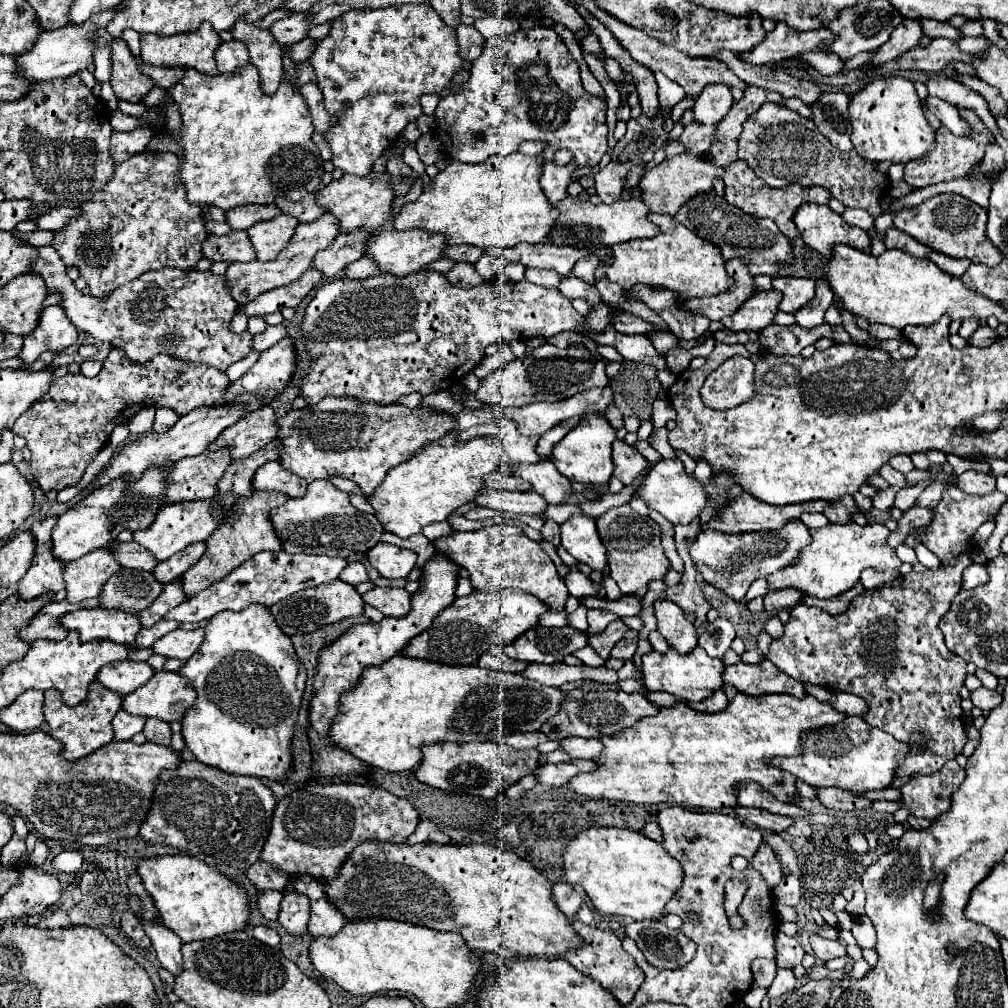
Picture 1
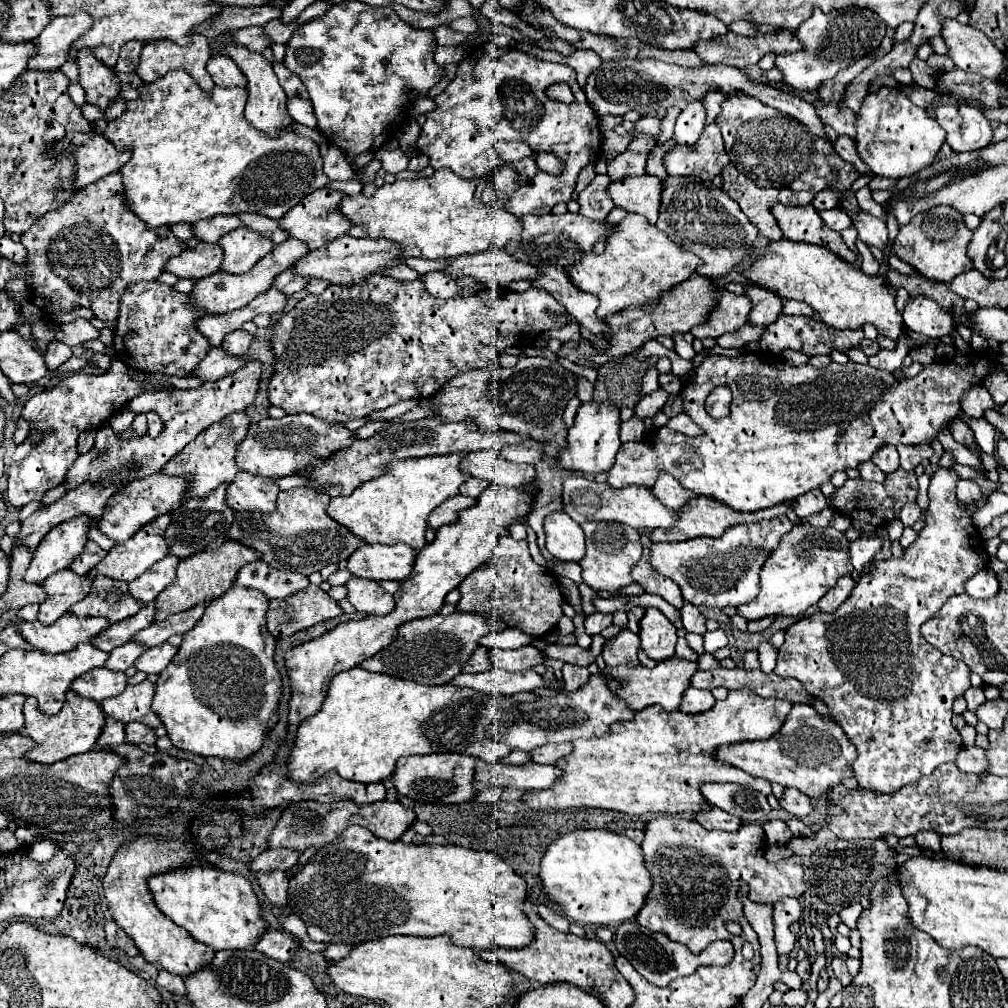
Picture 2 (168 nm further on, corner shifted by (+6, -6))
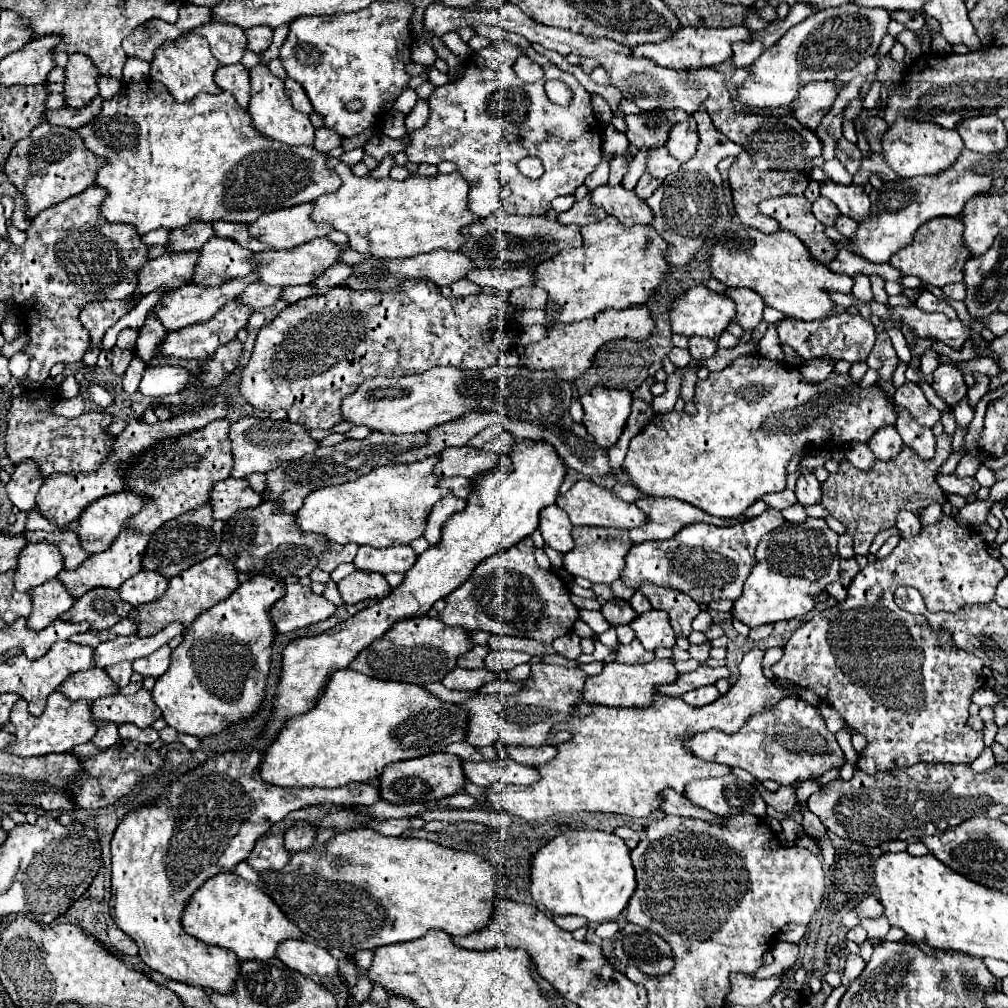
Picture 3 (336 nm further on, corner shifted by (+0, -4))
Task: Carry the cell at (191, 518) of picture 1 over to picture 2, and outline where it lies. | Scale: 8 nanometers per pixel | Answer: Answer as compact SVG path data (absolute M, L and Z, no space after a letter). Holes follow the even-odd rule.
M162 515L154 521L150 521L146 527L142 527L128 541L122 541L116 547L112 547L108 551L108 555L102 559L102 563L98 563L98 567L90 573L90 577L94 579L98 575L106 575L106 577L120 579L120 581L134 581L144 571L148 571L148 567L152 567L156 561L170 555L170 547L166 547L166 527L170 527L170 515Z

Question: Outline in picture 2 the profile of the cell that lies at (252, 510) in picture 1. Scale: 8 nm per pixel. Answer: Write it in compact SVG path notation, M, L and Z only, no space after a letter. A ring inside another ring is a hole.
M230 539L222 547L218 547L218 551L200 551L198 555L190 555L190 559L182 559L178 565L176 581L166 587L166 591L162 591L162 595L158 595L156 599L156 621L162 621L172 613L186 611L196 603L202 603L204 599L224 595L230 589L238 569L258 559L260 555L256 551L250 551L250 547L242 547L242 543L234 543Z

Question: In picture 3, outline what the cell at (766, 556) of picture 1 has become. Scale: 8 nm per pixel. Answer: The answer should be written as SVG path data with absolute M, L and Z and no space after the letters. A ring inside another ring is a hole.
M766 509L762 515L730 527L692 523L672 539L632 545L632 549L626 553L626 567L622 569L620 579L632 589L638 589L642 583L672 587L690 595L698 605L708 605L714 599L734 601L740 597L742 585L752 571L752 565L756 565L754 549L760 537L782 523L784 517L778 509Z

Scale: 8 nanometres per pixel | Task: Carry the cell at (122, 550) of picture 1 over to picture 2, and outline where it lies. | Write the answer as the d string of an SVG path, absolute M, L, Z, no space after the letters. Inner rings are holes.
M94 541L86 543L86 549L78 555L78 559L70 565L78 575L88 575L90 571L94 571L94 567L106 557L106 551L100 549Z

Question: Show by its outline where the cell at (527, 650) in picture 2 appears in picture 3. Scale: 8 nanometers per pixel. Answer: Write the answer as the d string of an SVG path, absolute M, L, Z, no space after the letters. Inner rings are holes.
M490 651L484 659L484 667L492 673L508 673L520 663L528 663L532 655L520 651Z

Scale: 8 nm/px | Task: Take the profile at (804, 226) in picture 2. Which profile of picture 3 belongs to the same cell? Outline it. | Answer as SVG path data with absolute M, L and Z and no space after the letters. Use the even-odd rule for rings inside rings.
M784 195L776 199L764 199L758 209L760 213L776 219L780 229L794 233L822 263L830 263L836 257L836 247L824 235L824 225L812 215L812 203L806 197Z

